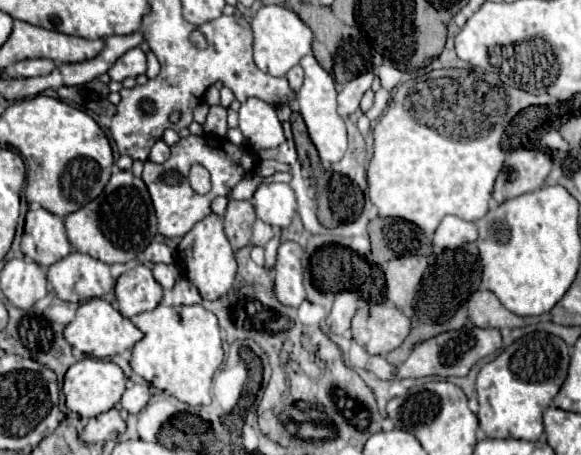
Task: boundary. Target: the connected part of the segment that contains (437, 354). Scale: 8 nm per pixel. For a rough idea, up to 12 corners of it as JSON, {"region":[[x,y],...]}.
{"region":[[464,326],[414,346],[392,366],[370,356],[382,380],[466,376],[502,348],[498,328]]}

